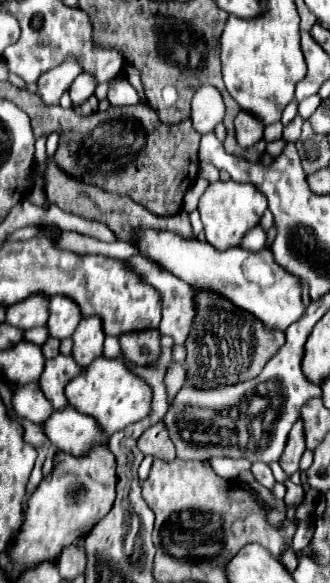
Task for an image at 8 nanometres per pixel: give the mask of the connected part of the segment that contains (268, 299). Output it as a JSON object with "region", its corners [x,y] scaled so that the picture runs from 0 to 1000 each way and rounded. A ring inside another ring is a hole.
{"region":[[[430,395],[412,419],[430,439],[479,449],[527,473],[552,477],[564,487],[582,487],[594,494],[636,494],[685,508],[709,525],[788,545],[818,566],[861,569],[885,552],[921,542],[921,532],[945,518],[933,504],[933,484],[842,456],[818,429],[758,432],[739,425],[691,425],[667,432],[630,415],[564,412],[545,401],[479,395]]]}

